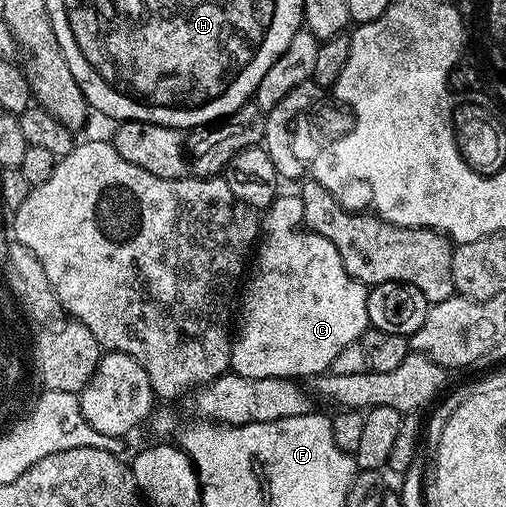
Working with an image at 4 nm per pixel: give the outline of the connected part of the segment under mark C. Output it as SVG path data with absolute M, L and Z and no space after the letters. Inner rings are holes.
M279 194L261 216L252 266L240 295L242 328L239 331L237 328L236 338L230 348L233 374L249 379L276 377L295 381L305 380L305 375L321 375L329 372L332 361L348 346L357 344L370 326L367 284L352 278L348 269L344 269L344 261L340 261L340 253L336 253L336 245L311 231L305 221L304 205L297 194Z

